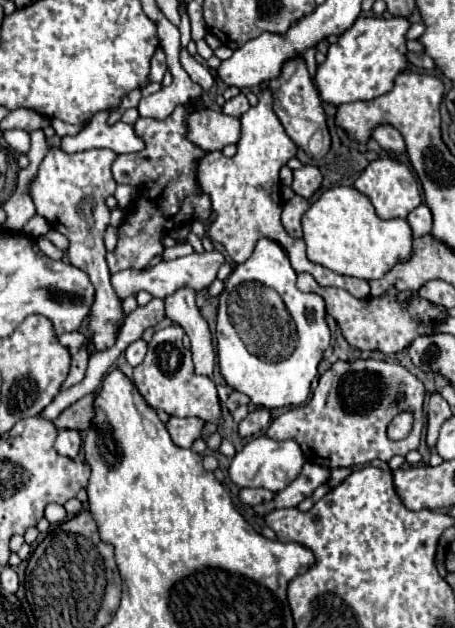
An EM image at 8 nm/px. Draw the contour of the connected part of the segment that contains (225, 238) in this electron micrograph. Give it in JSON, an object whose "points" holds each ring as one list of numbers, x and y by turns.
{"points":[[263,88,259,92,259,104,249,108,243,114,243,132,241,132,241,140,237,142,237,154,233,158,227,158,221,152,209,152,199,162,197,182,211,196,213,212,215,212,215,222,209,228,211,240,221,244,225,252,231,256,231,260,237,264,245,262,251,256,259,238,275,240,287,250,293,270,309,272,321,286,337,286,337,288,351,292,355,298,367,298,369,284,365,280,341,276,321,264,309,262,309,258,305,256,305,242,295,240,289,234,285,234,281,220,279,220,281,210,283,210,281,208,283,198,279,192,281,190,279,170,295,154,297,154,297,146,287,136,283,124,275,116,269,90]]}

